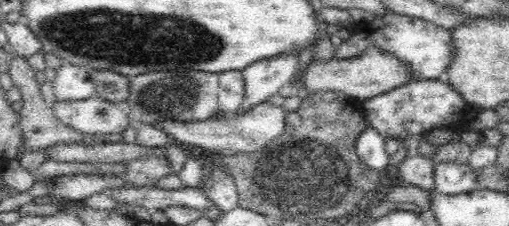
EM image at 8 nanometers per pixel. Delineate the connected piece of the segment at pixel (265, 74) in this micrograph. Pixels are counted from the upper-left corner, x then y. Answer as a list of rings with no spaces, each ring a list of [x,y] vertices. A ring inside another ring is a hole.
[[[297,50],[291,51],[291,54],[259,59],[243,68],[245,97],[238,111],[267,102],[282,85],[289,84],[298,69],[298,55]]]

